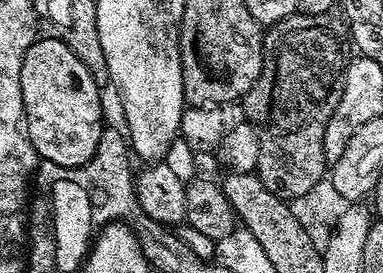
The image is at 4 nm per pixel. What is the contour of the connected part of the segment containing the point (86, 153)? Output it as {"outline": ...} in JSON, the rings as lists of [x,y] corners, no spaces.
{"outline":[[[38,38],[29,46],[21,66],[21,88],[23,89],[27,134],[38,156],[46,163],[64,167],[84,167],[87,161],[91,161],[103,130],[103,122],[101,123],[103,91],[93,80],[93,74],[87,69],[87,65],[83,65],[83,61],[79,61],[79,57],[71,53],[69,44],[64,39]]]}

